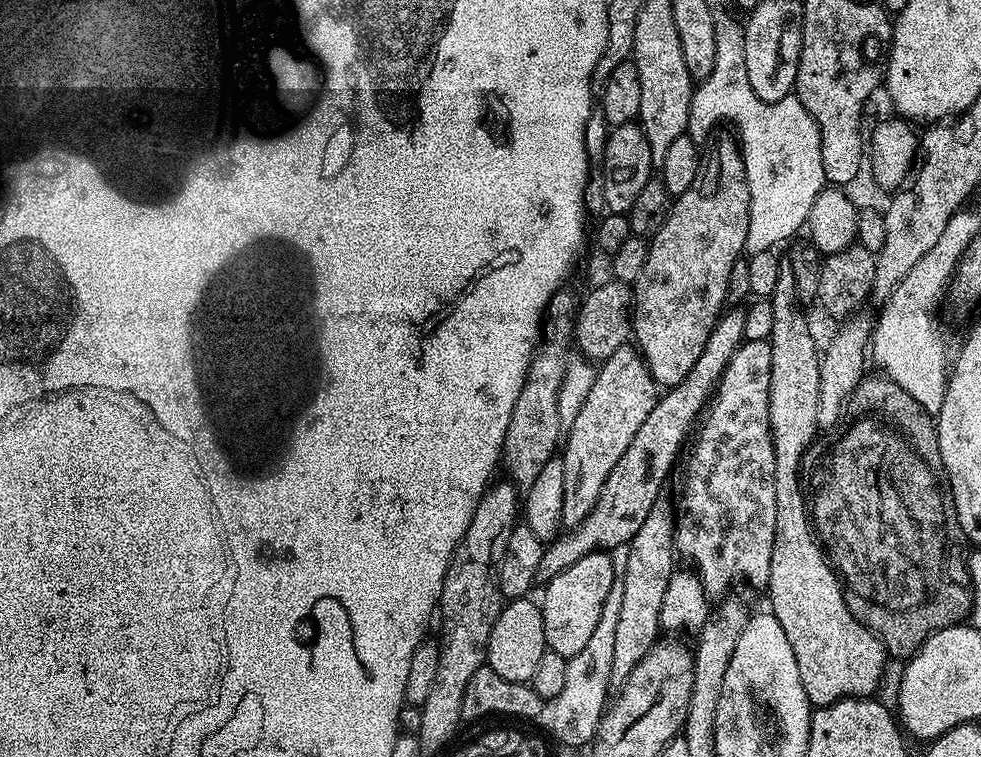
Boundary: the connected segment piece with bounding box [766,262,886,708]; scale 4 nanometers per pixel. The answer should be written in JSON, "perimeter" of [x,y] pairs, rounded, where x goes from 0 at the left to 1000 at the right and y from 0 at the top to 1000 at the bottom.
{"perimeter":[[[802,346],[796,347],[795,361],[793,362],[793,373],[789,376],[789,388],[785,392],[787,398],[787,408],[789,410],[789,436],[785,445],[787,456],[787,472],[785,473],[785,569],[787,569],[787,588],[789,589],[789,663],[791,664],[791,709],[789,711],[789,727],[785,732],[785,764],[781,786],[787,799],[785,807],[788,814],[793,816],[793,822],[797,827],[797,832],[801,832],[801,848],[805,848],[805,859],[809,859],[809,875],[813,875],[813,896],[818,896],[818,911],[822,911],[822,922],[825,930],[832,935],[841,935],[843,930],[849,930],[852,925],[862,925],[865,922],[885,922],[896,910],[898,898],[901,890],[903,876],[903,863],[901,852],[897,844],[890,838],[887,831],[881,828],[869,815],[869,807],[864,804],[864,797],[860,793],[860,778],[858,768],[852,760],[839,723],[834,717],[834,709],[829,699],[826,686],[826,671],[822,664],[822,650],[818,643],[818,609],[821,606],[822,598],[825,596],[826,588],[833,580],[834,572],[834,510],[836,509],[836,472],[837,461],[832,460],[832,449],[828,445],[828,433],[824,429],[824,423],[820,419],[818,399],[813,394],[813,378],[809,378],[809,357],[805,357]]]}

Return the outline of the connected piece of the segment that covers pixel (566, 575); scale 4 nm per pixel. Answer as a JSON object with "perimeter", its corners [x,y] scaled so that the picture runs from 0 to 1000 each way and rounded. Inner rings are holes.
{"perimeter":[[[613,727],[597,732],[597,737],[589,737],[585,748],[577,748],[573,758],[554,773],[552,802],[559,860],[580,868],[587,867],[589,859],[597,855],[610,827],[610,816],[614,816],[614,801],[618,801],[618,790],[627,766],[624,736]]]}

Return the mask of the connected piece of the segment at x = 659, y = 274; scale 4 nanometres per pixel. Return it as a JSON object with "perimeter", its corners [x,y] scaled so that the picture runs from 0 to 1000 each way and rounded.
{"perimeter":[[[749,184],[734,185],[720,201],[714,230],[707,235],[707,246],[686,263],[679,293],[675,293],[675,304],[664,313],[659,351],[654,351],[654,362],[646,376],[642,439],[645,445],[648,443],[647,458],[652,461],[652,469],[661,480],[665,503],[674,514],[691,510],[691,505],[703,494],[707,478],[712,478],[716,457],[720,457],[720,446],[724,446],[724,436],[739,411],[744,351],[755,342],[764,299],[765,246],[760,240],[758,206]]]}

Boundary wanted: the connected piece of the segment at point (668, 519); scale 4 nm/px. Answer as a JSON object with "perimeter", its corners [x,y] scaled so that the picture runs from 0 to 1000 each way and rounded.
{"perimeter":[[[674,658],[659,679],[659,690],[654,690],[650,705],[638,724],[638,753],[631,768],[634,774],[634,802],[630,806],[630,823],[626,838],[626,871],[622,878],[622,901],[631,906],[642,896],[642,885],[659,869],[659,864],[674,839],[673,811],[675,789],[679,785],[679,769],[683,769],[690,749],[691,731],[687,705],[689,704],[689,683],[684,659]]]}

